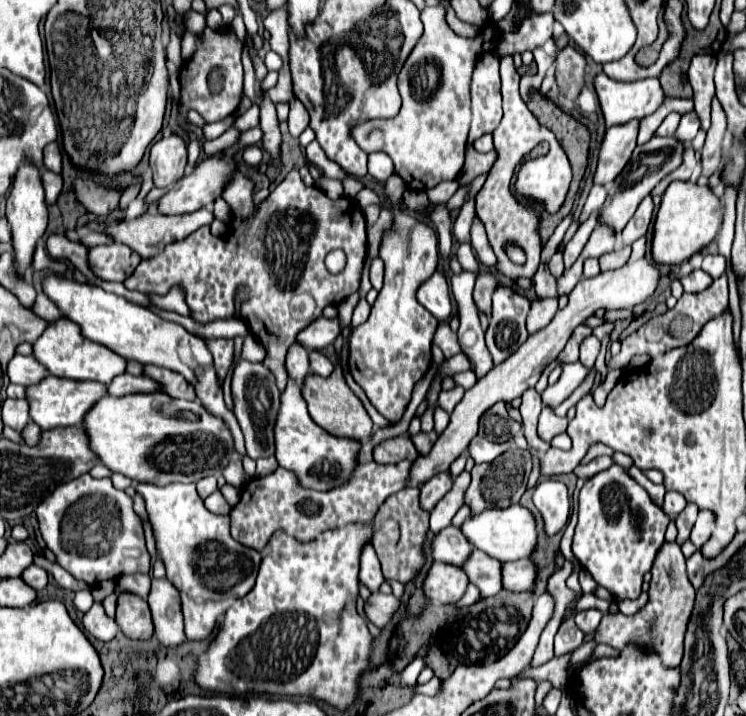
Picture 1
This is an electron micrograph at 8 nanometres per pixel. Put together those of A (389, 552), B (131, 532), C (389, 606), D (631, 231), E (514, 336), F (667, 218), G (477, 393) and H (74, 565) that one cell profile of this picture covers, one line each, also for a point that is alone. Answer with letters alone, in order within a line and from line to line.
A
B H
C
D
E
F
G

